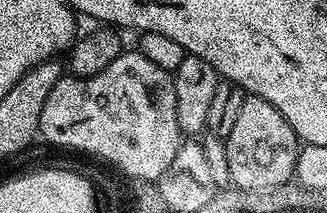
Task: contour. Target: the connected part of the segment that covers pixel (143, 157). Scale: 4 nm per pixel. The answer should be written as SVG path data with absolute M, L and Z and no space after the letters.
M137 50L123 51L121 56L116 57L108 66L104 66L104 70L100 70L100 74L95 76L83 78L73 74L63 74L60 82L56 82L56 86L52 86L52 94L48 94L47 100L44 101L44 110L40 110L40 126L38 130L43 141L46 139L48 143L55 144L58 148L66 148L62 150L69 150L74 154L85 154L84 152L87 152L90 156L99 156L102 159L99 161L113 166L123 177L135 176L138 180L158 180L170 167L174 168L178 149L184 143L184 133L180 122L176 118L176 86L174 85L173 75L165 72L151 59L144 58L144 54Z

